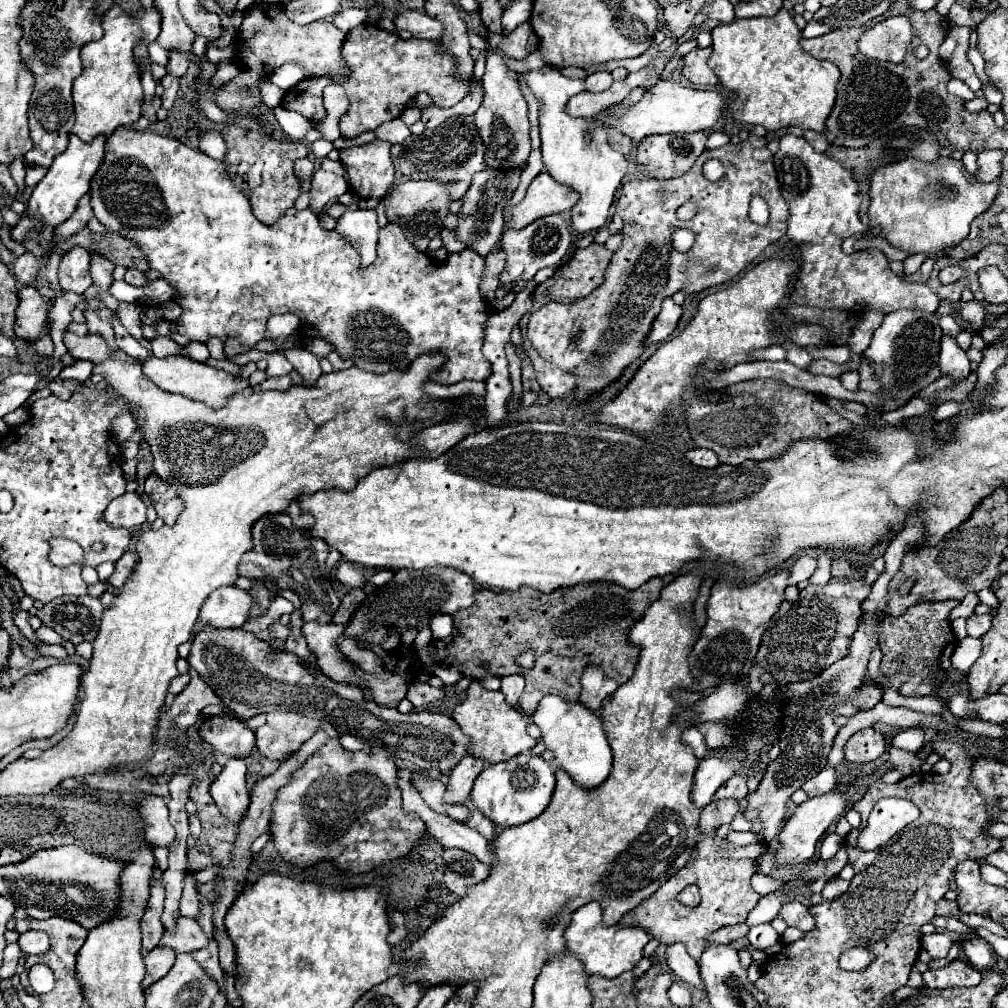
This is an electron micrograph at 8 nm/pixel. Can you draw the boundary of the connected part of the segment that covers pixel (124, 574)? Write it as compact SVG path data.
M127 551L127 553L115 563L115 571L113 571L113 575L109 577L109 583L111 583L115 589L121 589L121 587L125 585L125 581L129 579L129 575L131 575L135 563L137 563L137 555Z

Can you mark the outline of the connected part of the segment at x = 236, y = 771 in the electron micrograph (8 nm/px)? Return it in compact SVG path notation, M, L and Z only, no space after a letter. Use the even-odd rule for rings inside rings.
M229 759L219 777L211 783L211 797L231 823L239 823L249 807L249 791L245 787L245 761Z

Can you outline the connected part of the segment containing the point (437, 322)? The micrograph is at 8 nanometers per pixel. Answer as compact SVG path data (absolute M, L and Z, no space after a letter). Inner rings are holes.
M119 127L107 139L107 151L105 151L103 167L91 179L91 207L93 207L93 213L95 213L97 221L103 223L109 231L133 241L135 245L139 245L143 249L143 253L145 253L145 259L147 259L149 267L159 271L161 279L165 279L175 289L175 293L179 297L177 305L183 309L181 317L175 321L175 325L177 325L175 331L185 335L189 341L207 343L211 337L217 337L217 339L221 339L225 343L229 337L233 337L245 349L253 349L261 339L265 339L265 329L267 329L267 321L269 321L271 315L293 313L293 315L297 315L301 319L303 325L309 325L309 327L301 327L299 335L325 339L327 343L333 345L333 349L339 353L341 359L351 359L359 369L369 371L369 373L403 371L413 363L413 359L417 359L423 353L443 353L445 355L445 367L439 367L431 375L431 379L439 381L441 385L451 385L451 383L457 383L457 381L463 381L463 379L485 381L487 375L491 375L491 363L487 363L487 359L481 355L483 331L485 331L485 323L487 323L487 319L491 315L489 307L485 305L483 297L479 295L479 281L481 281L481 275L483 275L485 259L481 255L477 255L475 251L471 251L471 249L459 251L459 253L449 253L447 263L443 263L443 265L433 263L433 259L429 259L421 251L415 251L415 247L411 247L411 243L407 243L407 239L403 239L403 231L399 229L399 225L389 223L387 227L379 229L377 259L369 267L363 267L361 259L359 259L359 255L355 255L355 249L351 247L351 243L347 243L337 231L323 229L321 223L319 223L319 217L311 209L297 211L295 207L291 207L275 224L271 226L263 225L251 213L247 197L241 191L235 191L235 185L231 183L231 177L227 175L227 169L223 167L223 161L215 161L215 159L203 155L199 149L191 149L191 147L179 143L177 139L161 137L161 135L149 133L149 131L139 133L139 131L133 131L131 127Z

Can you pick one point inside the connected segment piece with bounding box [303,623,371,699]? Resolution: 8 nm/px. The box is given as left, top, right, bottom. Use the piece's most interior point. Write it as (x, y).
(322, 639)

